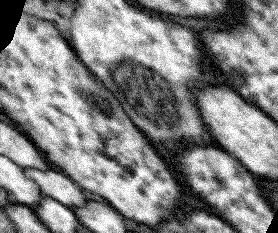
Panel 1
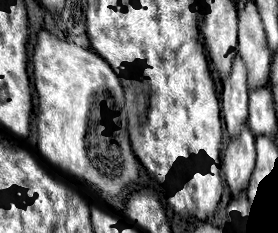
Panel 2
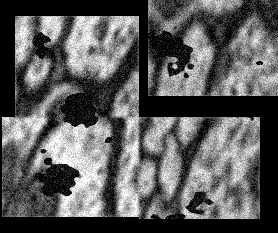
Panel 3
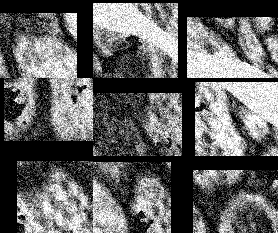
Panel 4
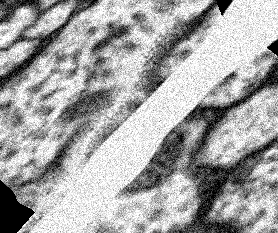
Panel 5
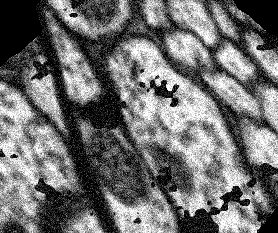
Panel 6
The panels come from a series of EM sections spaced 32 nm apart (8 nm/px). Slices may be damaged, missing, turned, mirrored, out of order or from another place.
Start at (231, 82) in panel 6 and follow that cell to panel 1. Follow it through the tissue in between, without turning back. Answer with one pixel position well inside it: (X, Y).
(53, 183)

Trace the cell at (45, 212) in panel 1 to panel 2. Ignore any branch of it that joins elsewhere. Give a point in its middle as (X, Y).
(262, 120)

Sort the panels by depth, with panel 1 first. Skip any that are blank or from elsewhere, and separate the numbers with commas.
1, 5, 3, 4, 2, 6

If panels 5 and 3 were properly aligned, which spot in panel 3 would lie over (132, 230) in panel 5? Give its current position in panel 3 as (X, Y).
(94, 174)

